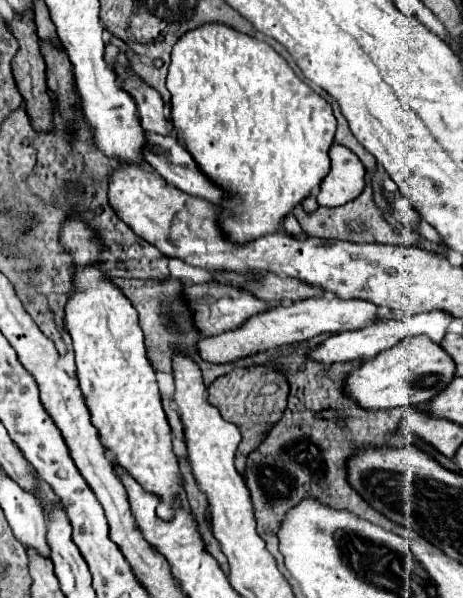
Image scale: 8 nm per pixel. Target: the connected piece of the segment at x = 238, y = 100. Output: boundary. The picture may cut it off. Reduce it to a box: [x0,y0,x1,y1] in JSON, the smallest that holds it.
[166,23,336,241]

